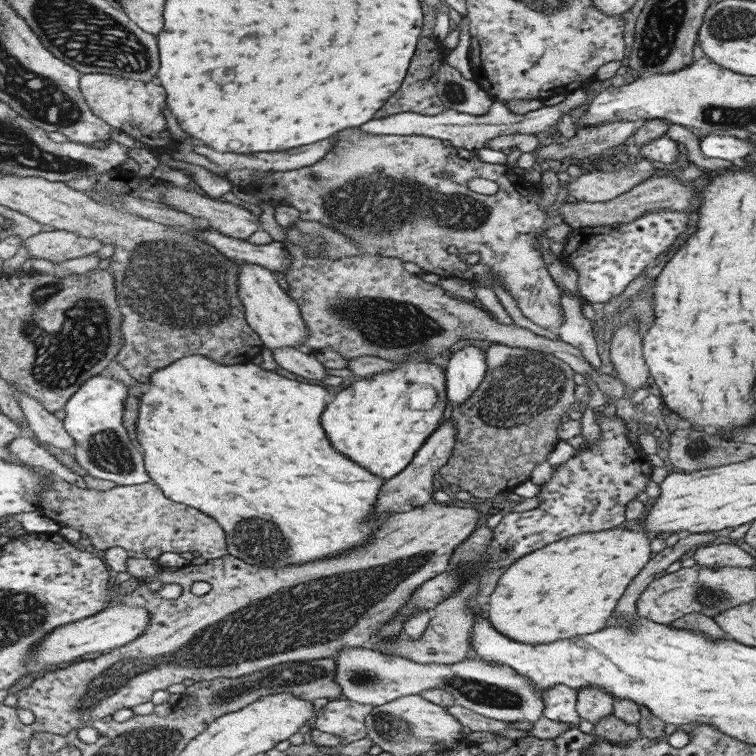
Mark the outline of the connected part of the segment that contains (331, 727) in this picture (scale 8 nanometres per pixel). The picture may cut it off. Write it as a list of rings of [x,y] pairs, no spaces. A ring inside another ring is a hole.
[[[349,699],[329,701],[320,716],[316,717],[315,728],[343,737],[343,745],[361,738],[368,738],[367,716],[375,705],[361,704]]]

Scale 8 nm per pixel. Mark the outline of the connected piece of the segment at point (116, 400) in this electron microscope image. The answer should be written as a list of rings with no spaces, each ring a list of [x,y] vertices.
[[[104,372],[83,384],[64,409],[64,426],[75,439],[73,454],[81,468],[85,468],[95,478],[113,481],[121,486],[138,485],[152,480],[145,466],[142,447],[133,444],[127,428],[123,426],[123,402],[127,392],[129,388],[125,384]]]

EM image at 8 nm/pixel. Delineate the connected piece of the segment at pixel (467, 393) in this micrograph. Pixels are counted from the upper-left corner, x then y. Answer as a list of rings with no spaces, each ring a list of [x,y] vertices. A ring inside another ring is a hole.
[[[467,345],[452,354],[446,366],[446,389],[450,409],[461,406],[485,380],[487,367],[486,350]]]

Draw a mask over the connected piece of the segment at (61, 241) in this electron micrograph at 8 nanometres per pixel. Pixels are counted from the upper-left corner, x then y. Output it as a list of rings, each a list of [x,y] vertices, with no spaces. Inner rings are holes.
[[[66,230],[41,232],[25,240],[25,247],[31,257],[58,263],[95,254],[103,248],[103,245],[97,238],[79,236],[75,232]]]

